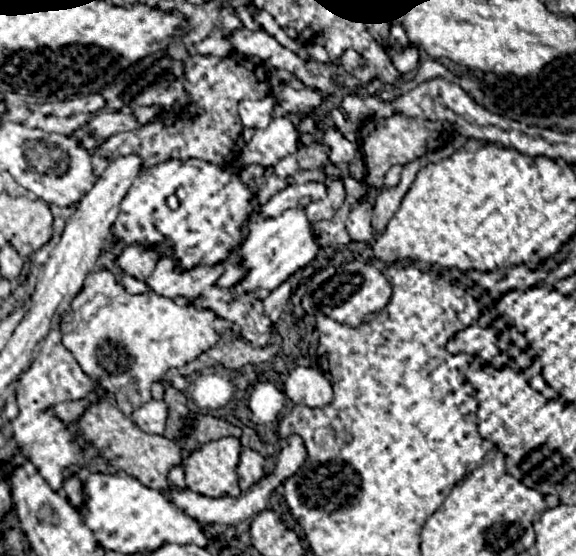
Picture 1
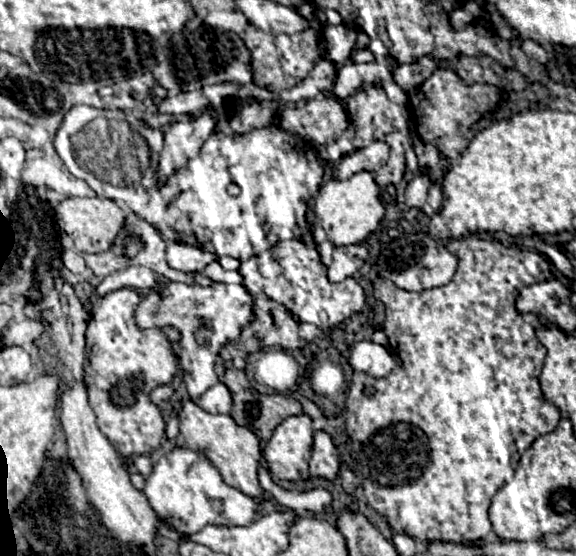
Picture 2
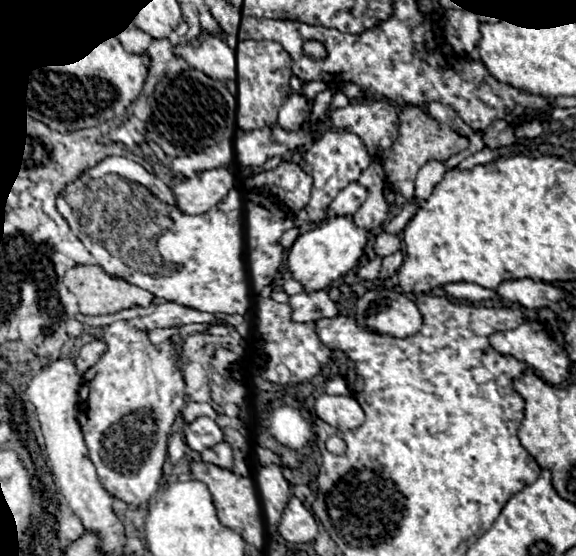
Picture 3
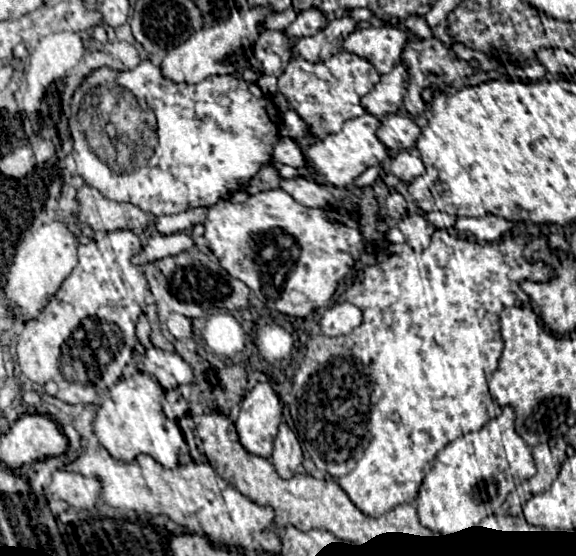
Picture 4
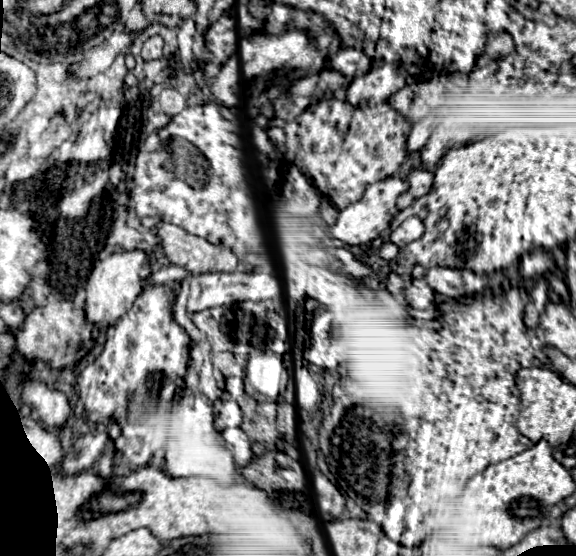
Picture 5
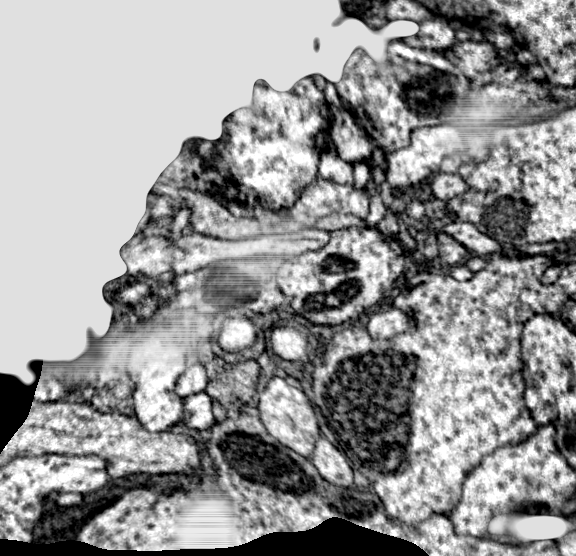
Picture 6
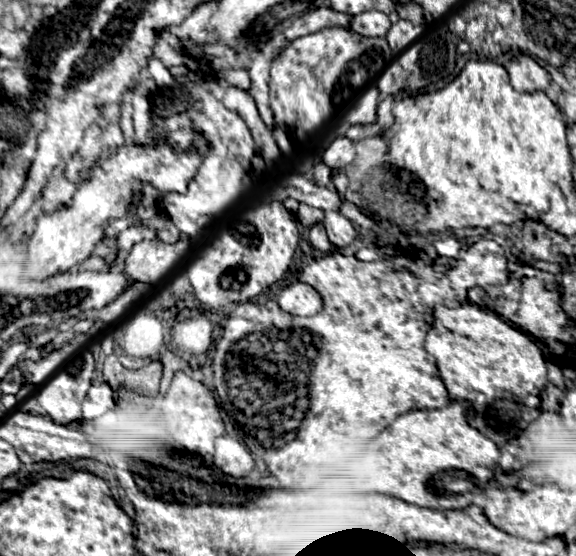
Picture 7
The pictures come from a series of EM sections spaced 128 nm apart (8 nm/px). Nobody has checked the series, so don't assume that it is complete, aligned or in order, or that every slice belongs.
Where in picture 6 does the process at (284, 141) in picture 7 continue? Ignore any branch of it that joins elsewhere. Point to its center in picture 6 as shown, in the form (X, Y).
(331, 95)

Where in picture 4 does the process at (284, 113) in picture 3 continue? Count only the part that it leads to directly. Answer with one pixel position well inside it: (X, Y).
(309, 22)

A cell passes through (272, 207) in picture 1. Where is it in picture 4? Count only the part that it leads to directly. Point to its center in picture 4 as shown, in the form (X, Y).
(384, 101)

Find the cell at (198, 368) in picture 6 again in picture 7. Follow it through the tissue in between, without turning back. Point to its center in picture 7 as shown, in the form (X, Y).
(100, 400)

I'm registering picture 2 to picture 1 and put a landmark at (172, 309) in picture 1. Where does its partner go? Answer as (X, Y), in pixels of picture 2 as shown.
(233, 288)

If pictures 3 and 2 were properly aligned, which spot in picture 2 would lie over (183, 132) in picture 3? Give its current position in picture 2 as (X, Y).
(193, 73)

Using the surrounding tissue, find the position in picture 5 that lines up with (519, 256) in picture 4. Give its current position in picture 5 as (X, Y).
(524, 310)

